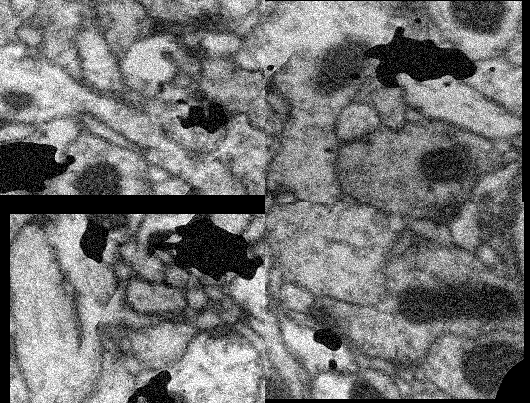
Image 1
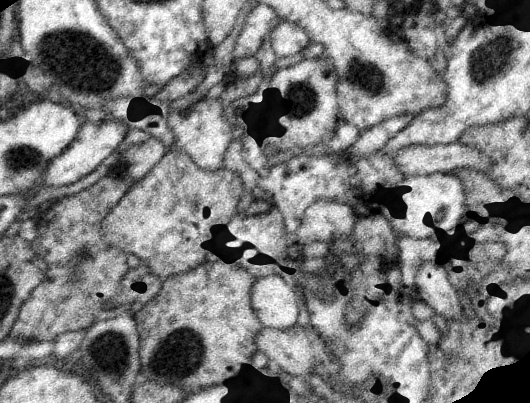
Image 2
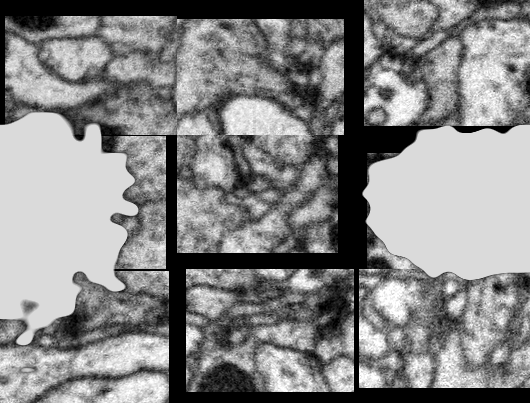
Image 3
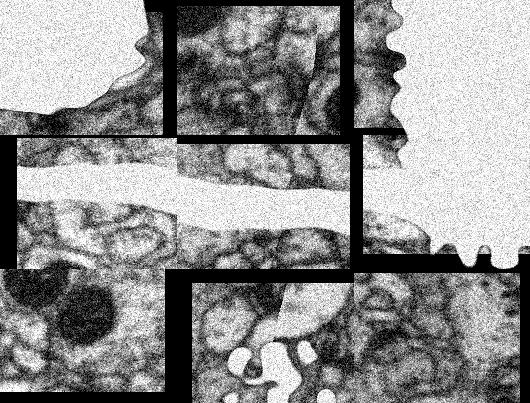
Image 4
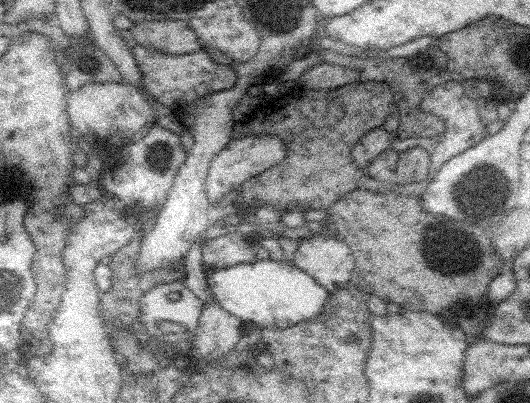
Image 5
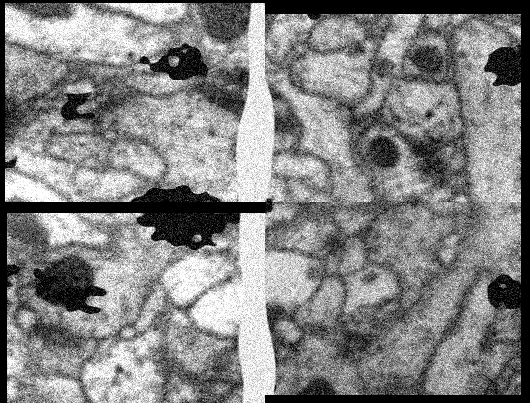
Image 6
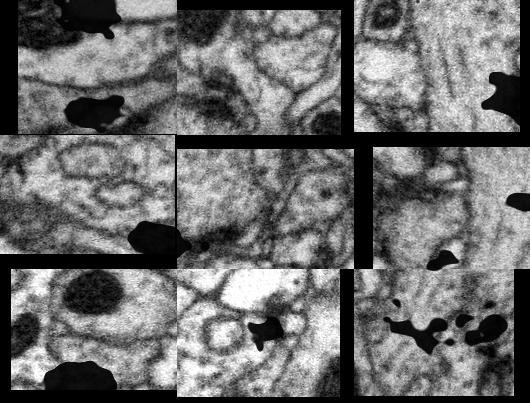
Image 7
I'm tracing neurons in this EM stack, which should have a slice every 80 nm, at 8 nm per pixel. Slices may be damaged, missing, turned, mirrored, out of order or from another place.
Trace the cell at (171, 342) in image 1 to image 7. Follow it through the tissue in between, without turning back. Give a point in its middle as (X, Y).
(297, 18)

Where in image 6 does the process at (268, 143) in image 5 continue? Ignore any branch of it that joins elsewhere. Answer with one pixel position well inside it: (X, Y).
(305, 167)

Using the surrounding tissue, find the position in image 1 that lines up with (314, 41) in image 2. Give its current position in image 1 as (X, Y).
(109, 272)

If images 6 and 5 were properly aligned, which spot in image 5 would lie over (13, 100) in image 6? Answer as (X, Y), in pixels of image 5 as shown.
(483, 73)

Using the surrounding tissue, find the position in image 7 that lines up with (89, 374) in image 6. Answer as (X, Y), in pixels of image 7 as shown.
(147, 372)

